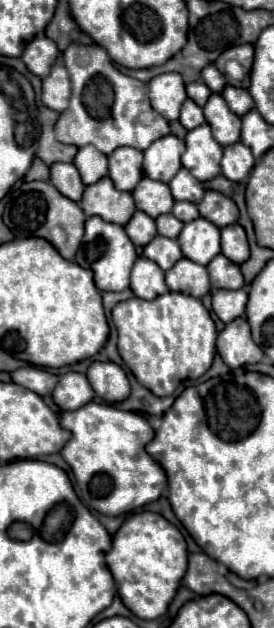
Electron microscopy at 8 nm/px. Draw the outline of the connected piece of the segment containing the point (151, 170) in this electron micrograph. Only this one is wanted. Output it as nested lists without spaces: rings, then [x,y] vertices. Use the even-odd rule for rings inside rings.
[[[166,135],[154,141],[144,151],[144,175],[162,183],[170,183],[170,179],[180,171],[184,141],[176,135]]]

